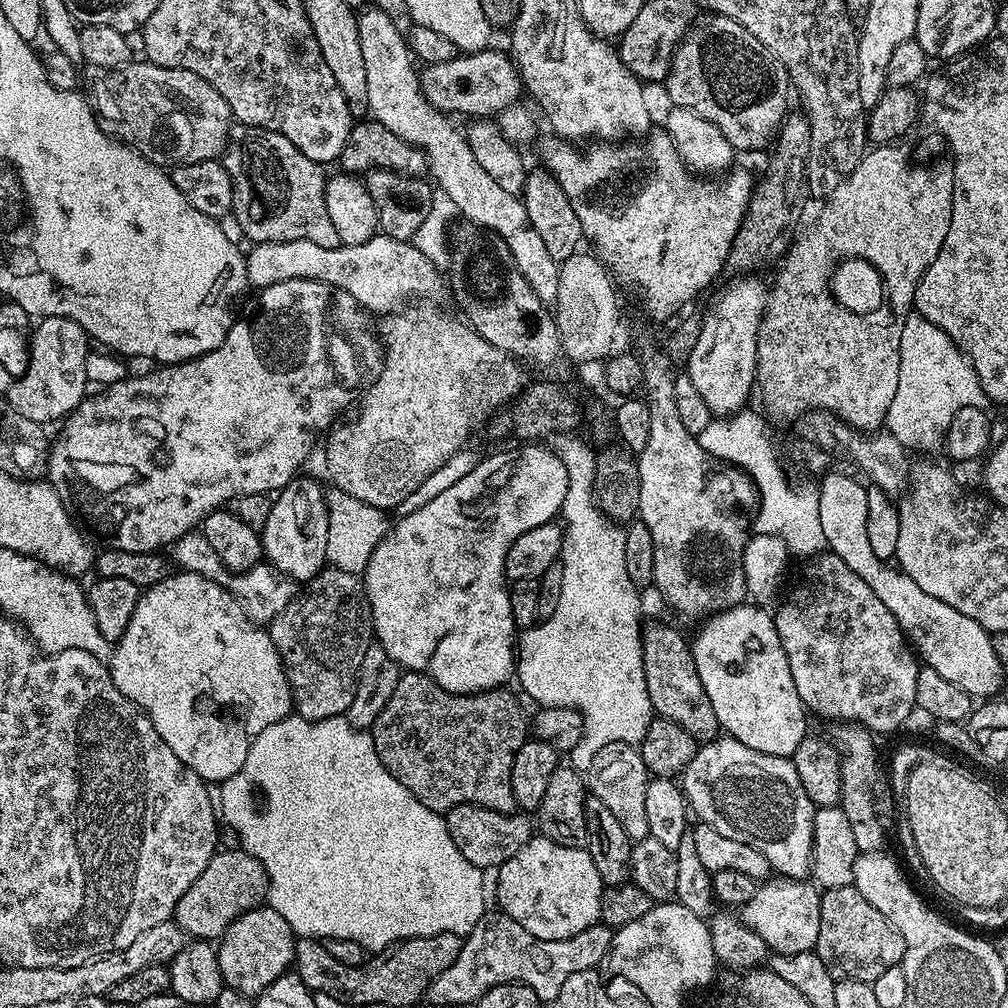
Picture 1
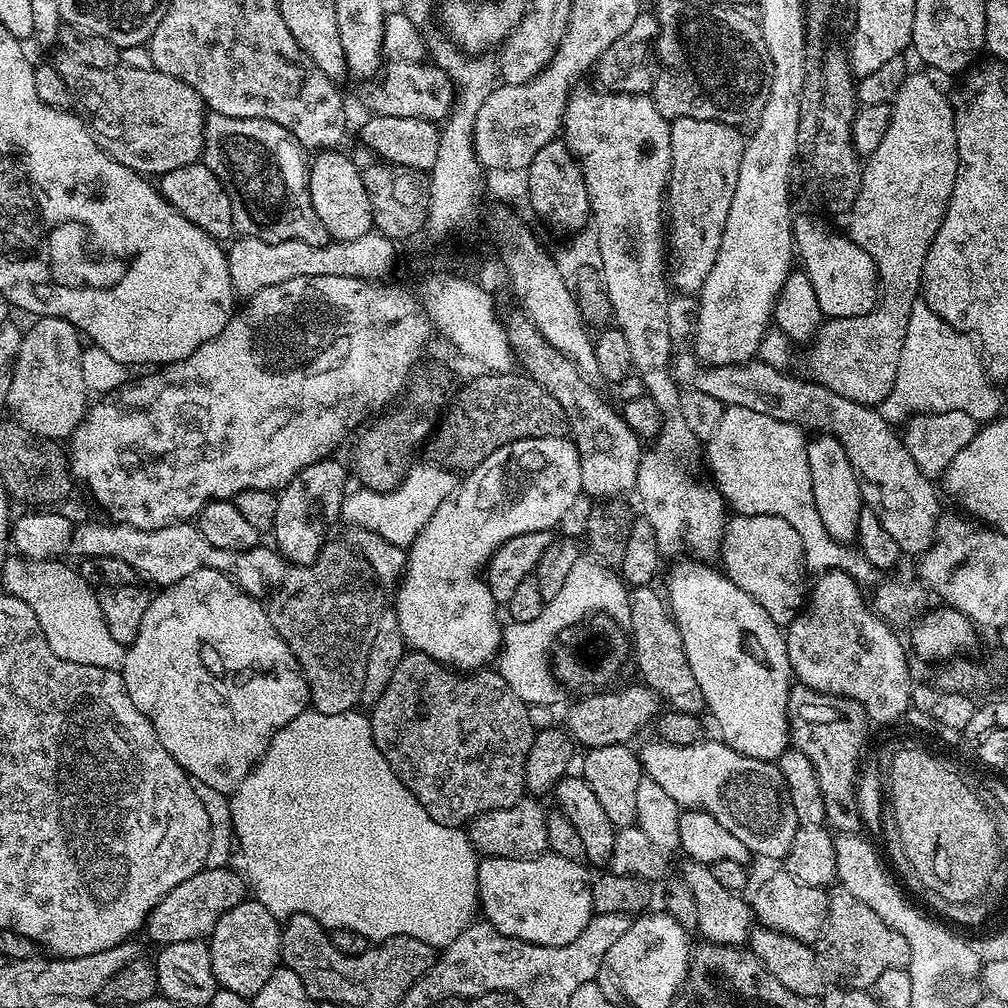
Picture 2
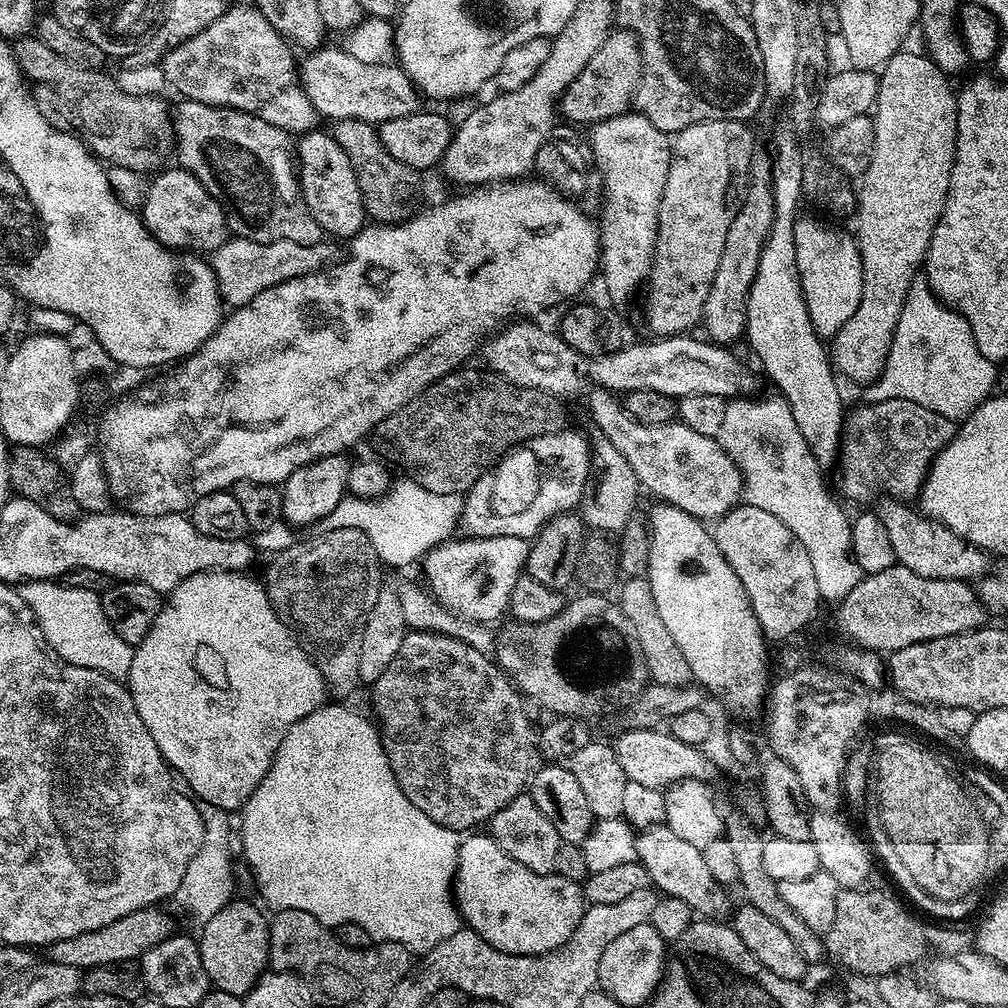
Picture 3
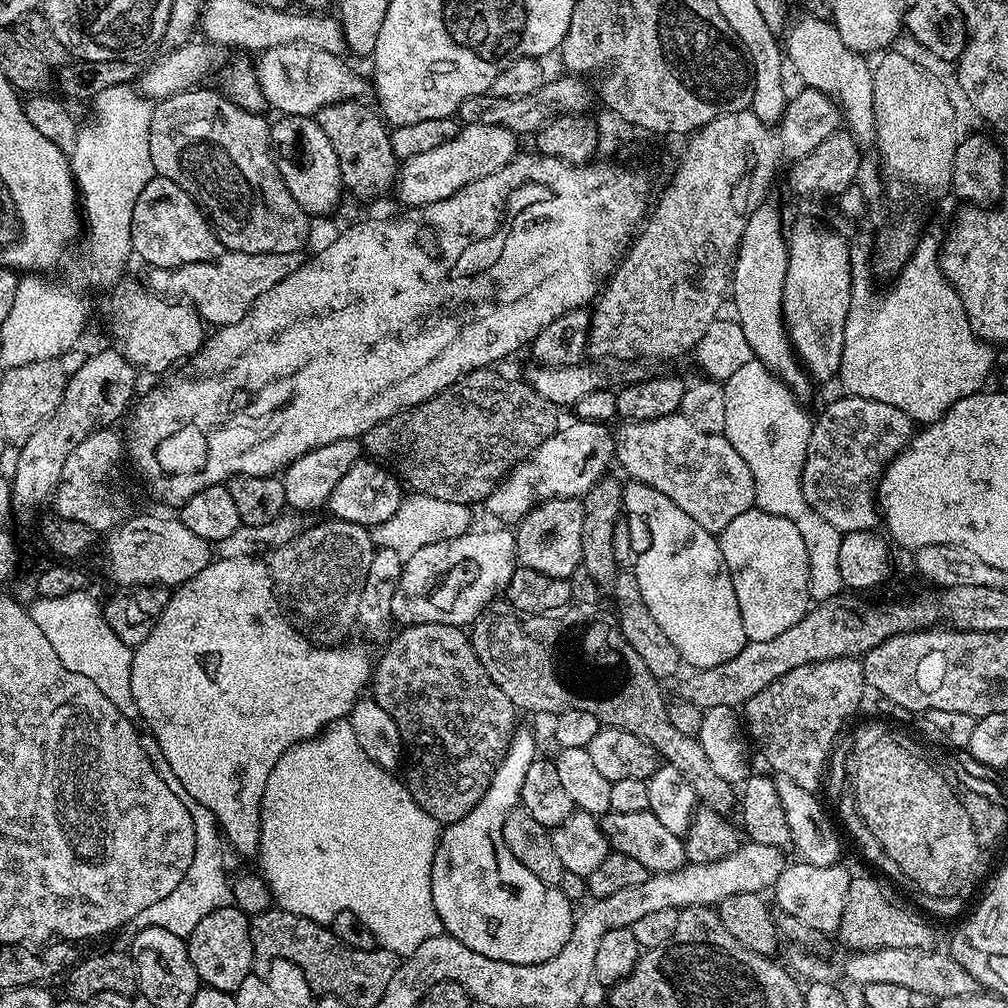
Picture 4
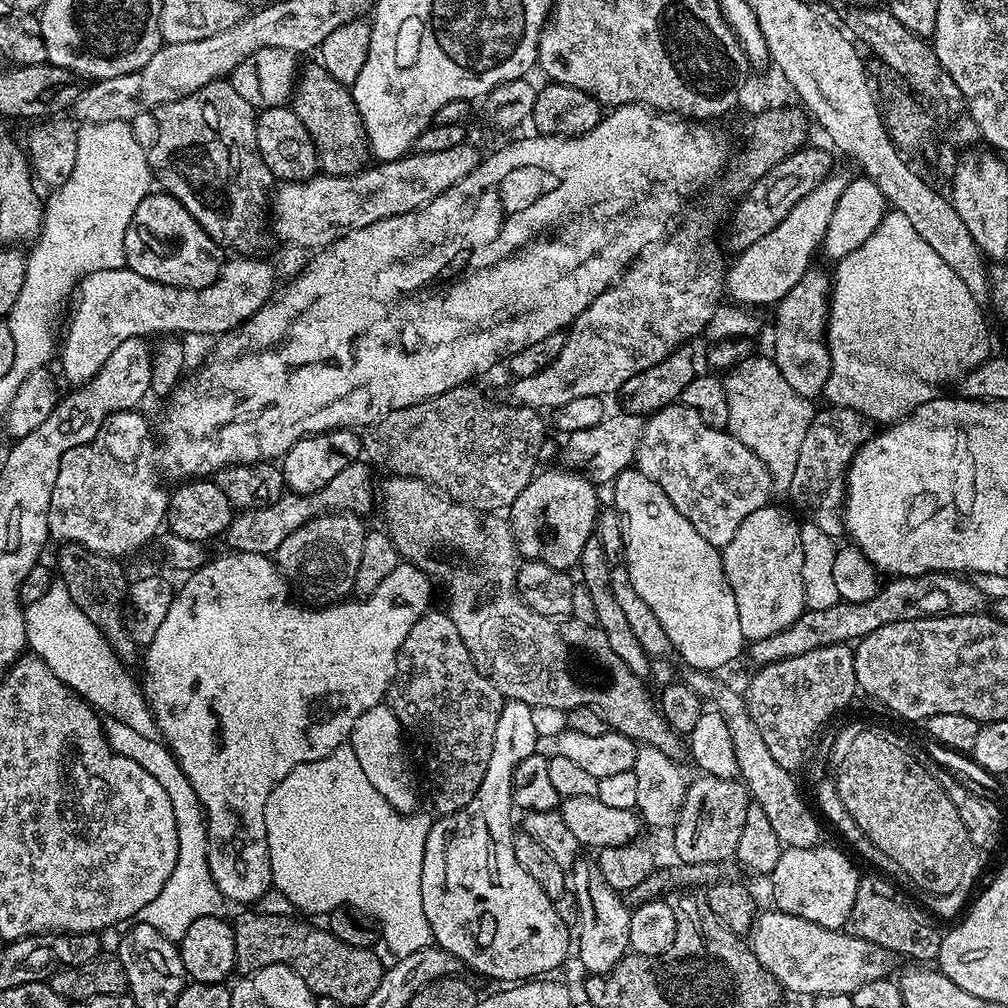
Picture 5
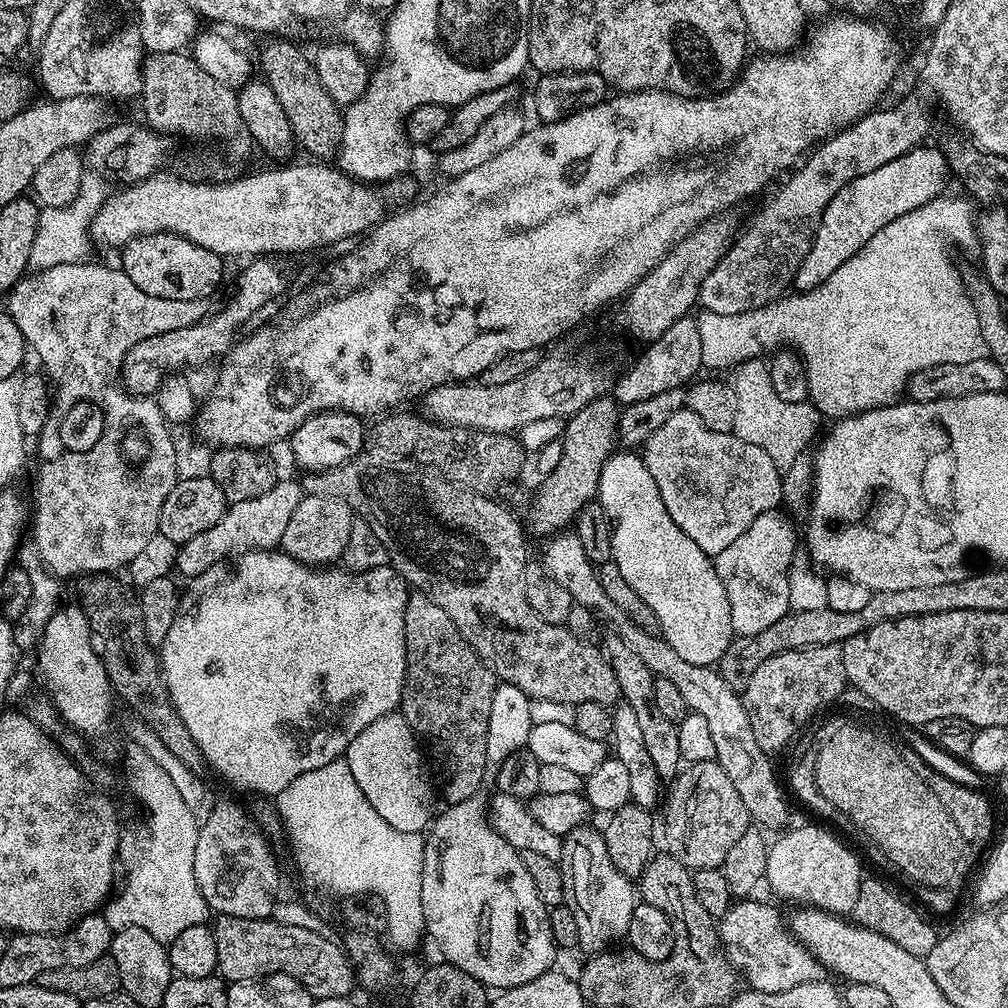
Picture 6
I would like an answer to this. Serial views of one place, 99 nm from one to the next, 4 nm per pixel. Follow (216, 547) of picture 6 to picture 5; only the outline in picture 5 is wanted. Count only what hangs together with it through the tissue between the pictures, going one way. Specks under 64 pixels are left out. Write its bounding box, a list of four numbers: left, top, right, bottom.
[222,462,378,554]

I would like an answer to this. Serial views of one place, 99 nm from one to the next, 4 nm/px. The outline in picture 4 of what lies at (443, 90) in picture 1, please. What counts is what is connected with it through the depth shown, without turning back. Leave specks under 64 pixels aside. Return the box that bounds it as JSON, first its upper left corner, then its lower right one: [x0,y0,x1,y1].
[254,44,363,117]

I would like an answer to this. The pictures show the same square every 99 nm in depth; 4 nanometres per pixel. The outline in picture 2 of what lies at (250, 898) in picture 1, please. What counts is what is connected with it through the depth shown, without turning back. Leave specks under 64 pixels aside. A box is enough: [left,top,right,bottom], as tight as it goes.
[146,866,246,946]

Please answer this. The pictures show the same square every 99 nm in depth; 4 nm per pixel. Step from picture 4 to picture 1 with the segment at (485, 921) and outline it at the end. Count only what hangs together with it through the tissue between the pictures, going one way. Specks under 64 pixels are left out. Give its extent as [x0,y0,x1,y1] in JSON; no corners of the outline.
[495,834,606,940]

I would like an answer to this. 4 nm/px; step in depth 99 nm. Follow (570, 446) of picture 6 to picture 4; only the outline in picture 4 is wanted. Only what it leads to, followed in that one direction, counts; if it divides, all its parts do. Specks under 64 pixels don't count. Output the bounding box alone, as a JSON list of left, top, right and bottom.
[515,498,584,579]

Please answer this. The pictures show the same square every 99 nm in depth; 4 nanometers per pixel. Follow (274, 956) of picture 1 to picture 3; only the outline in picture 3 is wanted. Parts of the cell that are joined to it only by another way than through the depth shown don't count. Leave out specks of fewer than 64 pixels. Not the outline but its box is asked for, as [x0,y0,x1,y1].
[198,898,270,998]

